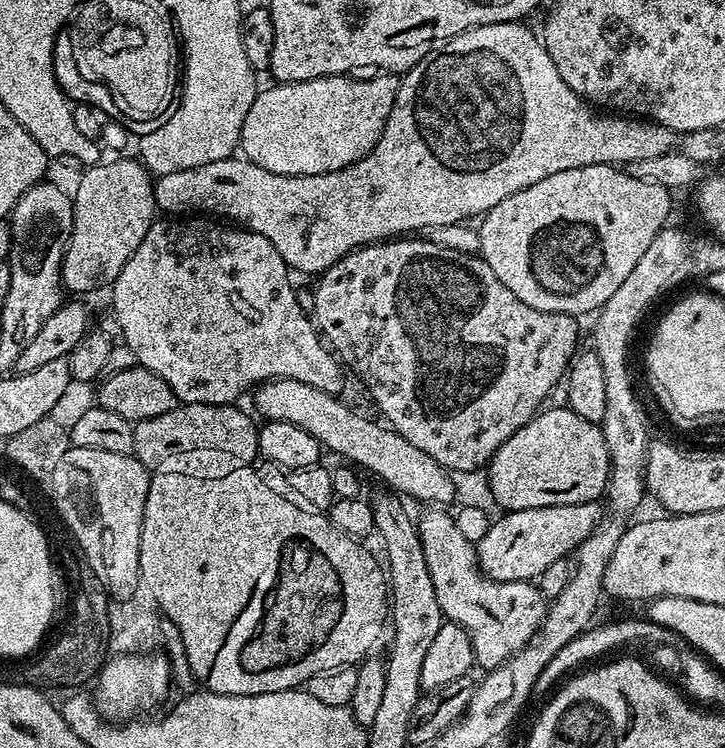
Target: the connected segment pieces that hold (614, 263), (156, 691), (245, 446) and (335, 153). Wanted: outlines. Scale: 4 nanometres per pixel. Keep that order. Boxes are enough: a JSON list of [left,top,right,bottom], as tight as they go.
[[478,164,673,318],[94,650,172,722],[131,403,258,473],[239,74,397,176]]

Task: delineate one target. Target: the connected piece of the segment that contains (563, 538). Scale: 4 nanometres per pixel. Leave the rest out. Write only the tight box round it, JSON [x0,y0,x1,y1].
[476,502,606,582]

